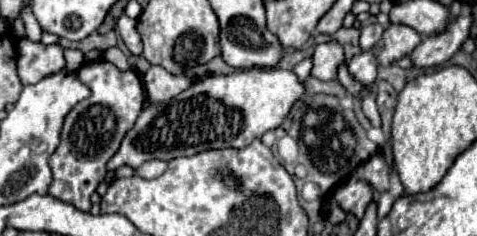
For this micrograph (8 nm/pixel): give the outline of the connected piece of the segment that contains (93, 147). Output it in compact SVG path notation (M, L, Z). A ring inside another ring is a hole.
M104 59L94 65L82 65L78 69L78 77L92 89L92 95L80 101L64 121L62 141L56 153L50 157L54 179L50 183L48 195L64 199L64 203L72 203L74 207L80 207L80 211L88 211L90 195L104 179L108 159L118 151L126 131L134 125L146 97L136 71L120 71L116 65Z

